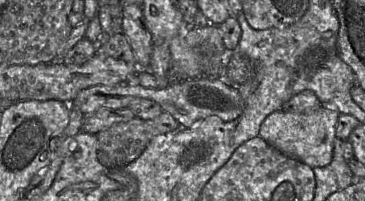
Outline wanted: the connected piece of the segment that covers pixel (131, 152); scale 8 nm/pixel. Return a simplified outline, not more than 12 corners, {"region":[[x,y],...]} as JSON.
{"region":[[165,111],[97,134],[98,160],[121,169],[153,137],[180,127]]}

